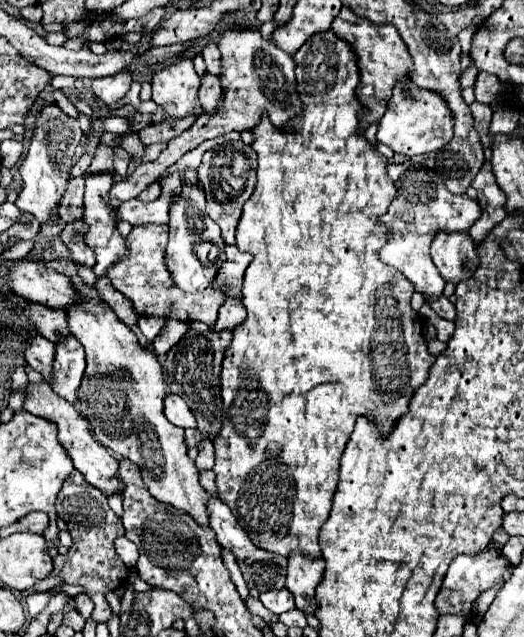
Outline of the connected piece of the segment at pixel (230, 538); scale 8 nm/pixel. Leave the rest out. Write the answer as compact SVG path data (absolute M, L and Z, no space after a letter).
M213 497L211 503L209 503L209 521L211 521L211 529L217 533L219 547L229 549L237 557L237 565L239 565L239 569L241 569L249 587L257 587L259 591L273 591L273 589L283 589L285 587L287 559L255 547L251 543L249 535L245 535L243 527L237 525L237 519L233 519L233 513L229 511L229 507L219 497Z

